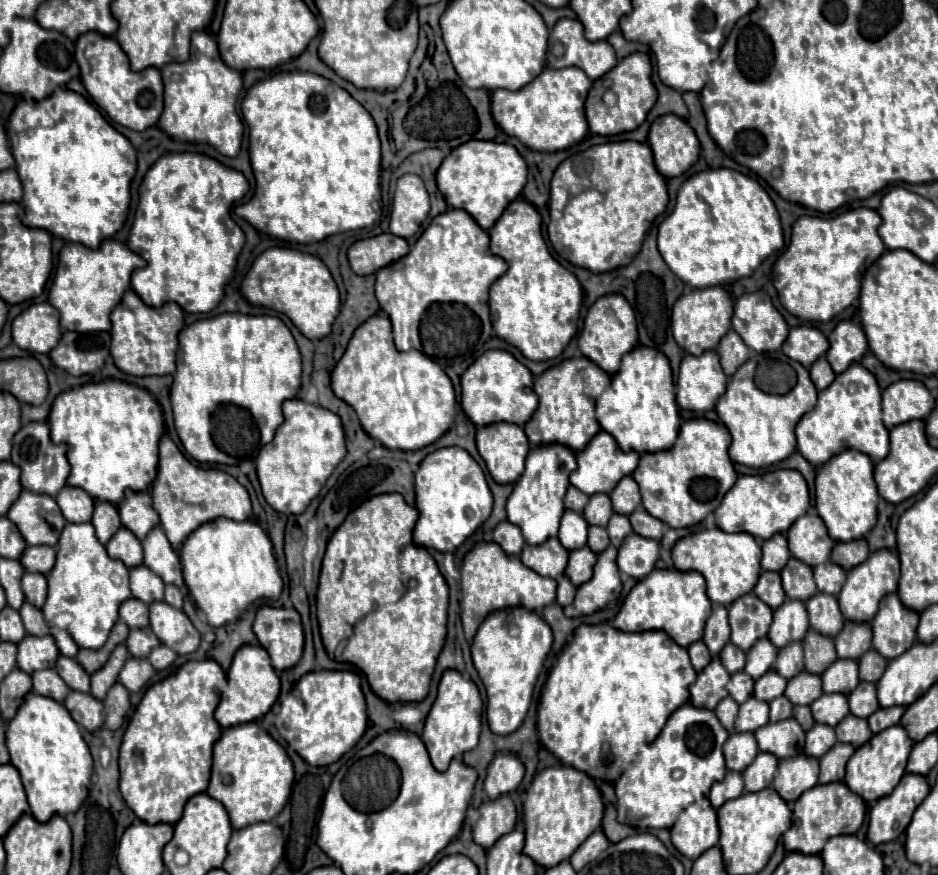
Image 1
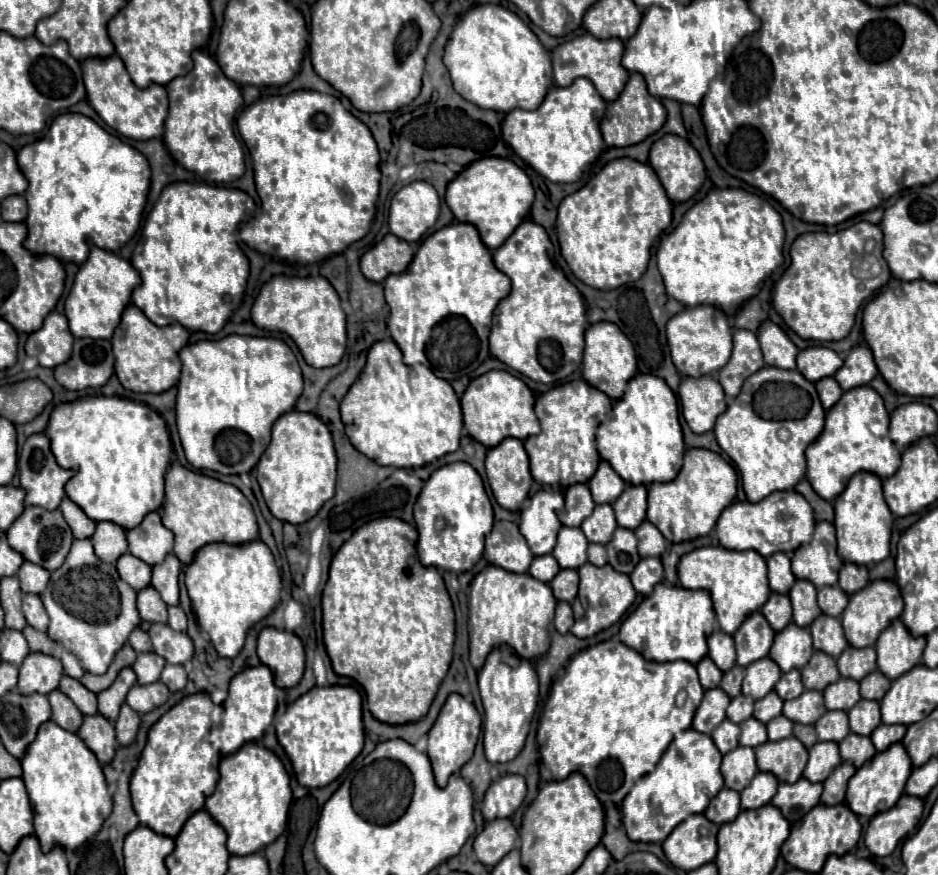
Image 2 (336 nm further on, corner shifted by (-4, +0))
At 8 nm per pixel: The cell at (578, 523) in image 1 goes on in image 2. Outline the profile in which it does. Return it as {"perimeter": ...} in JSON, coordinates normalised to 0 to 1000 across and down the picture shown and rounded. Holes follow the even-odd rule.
{"perimeter":[[[600,601],[596,606],[590,635],[598,649],[619,649],[626,642],[626,617],[619,603]]]}

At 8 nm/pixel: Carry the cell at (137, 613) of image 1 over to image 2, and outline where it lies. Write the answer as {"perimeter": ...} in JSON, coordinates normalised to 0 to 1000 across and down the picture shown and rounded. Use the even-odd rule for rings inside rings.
{"perimeter":[[[144,718],[144,720],[140,722],[140,727],[138,727],[138,738],[140,738],[146,747],[150,747],[150,745],[161,745],[159,725],[152,722],[152,720],[148,720],[148,718]]]}

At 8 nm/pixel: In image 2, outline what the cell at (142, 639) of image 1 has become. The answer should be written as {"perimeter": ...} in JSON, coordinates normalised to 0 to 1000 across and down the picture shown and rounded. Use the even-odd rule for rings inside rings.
{"perimeter":[[[165,745],[148,747],[146,757],[142,759],[142,768],[146,770],[146,782],[167,779],[172,773],[172,763],[176,763],[176,754],[170,747]]]}

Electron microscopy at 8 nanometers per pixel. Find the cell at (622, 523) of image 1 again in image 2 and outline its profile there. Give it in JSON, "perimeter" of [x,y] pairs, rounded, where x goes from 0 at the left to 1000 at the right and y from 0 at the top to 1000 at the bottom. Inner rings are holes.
{"perimeter":[[[658,603],[654,610],[654,617],[647,622],[647,633],[649,633],[649,640],[647,640],[649,647],[654,647],[658,654],[673,656],[683,640],[679,633],[679,615],[675,606]]]}

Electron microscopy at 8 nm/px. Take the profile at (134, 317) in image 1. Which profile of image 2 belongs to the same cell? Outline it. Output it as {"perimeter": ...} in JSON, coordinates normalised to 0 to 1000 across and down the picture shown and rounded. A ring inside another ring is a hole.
{"perimeter":[[[138,347],[131,357],[129,370],[125,373],[118,393],[123,405],[123,427],[131,443],[150,450],[172,450],[184,443],[193,430],[191,400],[199,393],[201,379],[191,370],[180,370],[176,375],[165,373],[144,347]]]}

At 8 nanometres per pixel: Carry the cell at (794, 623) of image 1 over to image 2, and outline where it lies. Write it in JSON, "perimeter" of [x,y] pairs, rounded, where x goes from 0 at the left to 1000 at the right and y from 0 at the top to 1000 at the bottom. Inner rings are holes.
{"perimeter":[[[841,713],[837,720],[826,725],[826,734],[820,743],[820,752],[833,763],[833,768],[841,768],[845,763],[854,766],[867,747],[867,736],[860,718],[850,713]]]}

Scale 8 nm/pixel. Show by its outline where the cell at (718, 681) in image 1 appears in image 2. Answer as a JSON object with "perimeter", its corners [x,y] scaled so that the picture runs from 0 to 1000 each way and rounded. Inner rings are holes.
{"perimeter":[[[769,786],[754,789],[747,807],[743,809],[737,832],[743,837],[749,837],[749,839],[758,839],[773,823],[773,811],[775,811],[777,802],[779,802],[779,798]]]}

